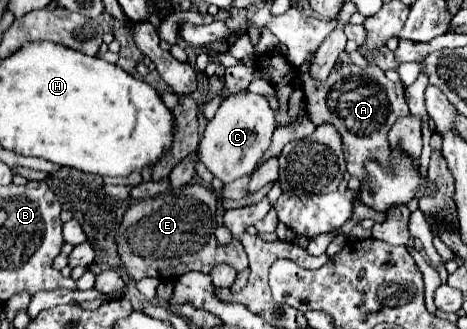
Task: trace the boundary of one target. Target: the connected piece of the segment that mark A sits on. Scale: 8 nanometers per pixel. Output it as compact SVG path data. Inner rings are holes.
M342 61L340 67L332 69L332 75L326 79L326 83L320 83L320 87L316 87L316 81L310 79L308 73L302 73L300 79L308 99L312 123L316 127L320 123L332 123L340 131L346 155L346 169L350 175L364 179L364 161L368 159L376 159L384 165L388 163L388 131L398 117L410 113L404 101L402 85L388 81L374 61L368 61L368 67L358 67L354 63Z

